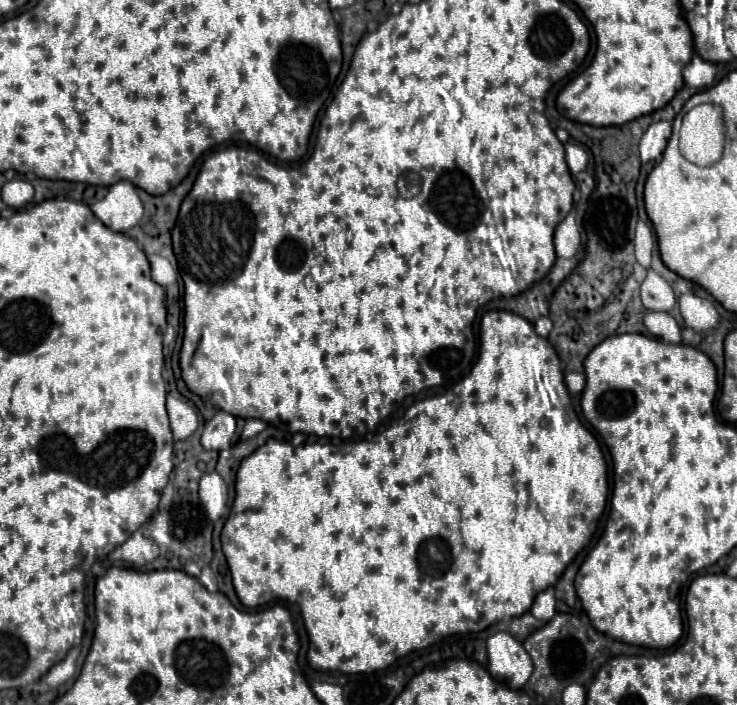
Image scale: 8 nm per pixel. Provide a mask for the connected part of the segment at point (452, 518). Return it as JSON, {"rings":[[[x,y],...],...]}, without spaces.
{"rings":[[[488,311],[480,321],[480,355],[472,371],[442,395],[416,401],[402,417],[392,419],[388,427],[376,431],[372,439],[344,439],[334,445],[322,439],[298,447],[268,439],[248,455],[236,473],[236,497],[222,529],[222,551],[242,605],[260,607],[272,599],[286,599],[300,605],[310,637],[308,663],[314,669],[368,673],[384,669],[416,649],[430,647],[446,635],[478,633],[496,621],[526,613],[532,599],[544,587],[552,587],[568,563],[590,543],[606,507],[606,497],[608,479],[602,451],[594,435],[576,417],[554,347],[524,317],[508,311]]]}

